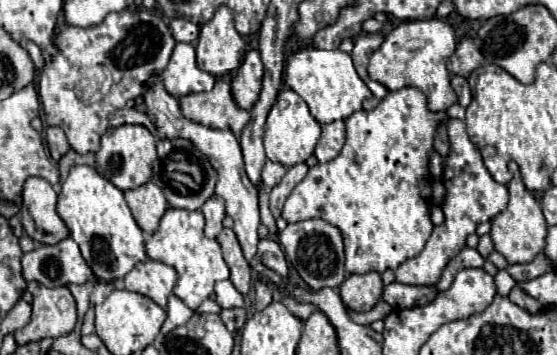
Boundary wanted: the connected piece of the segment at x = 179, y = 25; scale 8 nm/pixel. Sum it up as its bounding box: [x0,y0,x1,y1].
[169,18,199,44]

